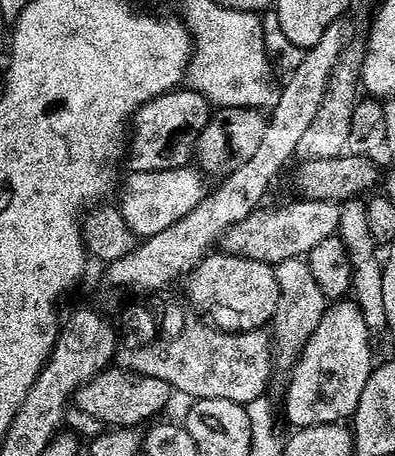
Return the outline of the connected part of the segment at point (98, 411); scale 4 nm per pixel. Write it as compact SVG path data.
M105 369L89 383L77 387L74 396L74 403L77 403L90 418L97 419L100 423L108 423L104 425L109 428L139 428L139 423L147 424L155 420L159 416L156 414L174 398L172 387L166 385L166 381L158 381L155 374L138 375L131 370L112 370Z

